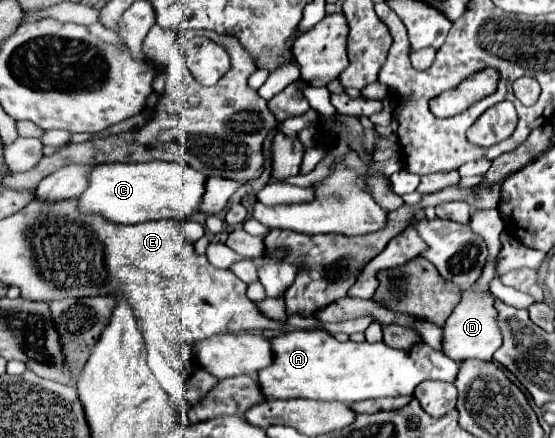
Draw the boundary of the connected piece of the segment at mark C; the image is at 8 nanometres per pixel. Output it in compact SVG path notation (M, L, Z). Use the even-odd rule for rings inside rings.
M180 162L146 164L98 164L90 172L90 184L80 200L80 210L100 214L110 222L138 224L148 220L186 220L200 208L206 188L206 176Z

